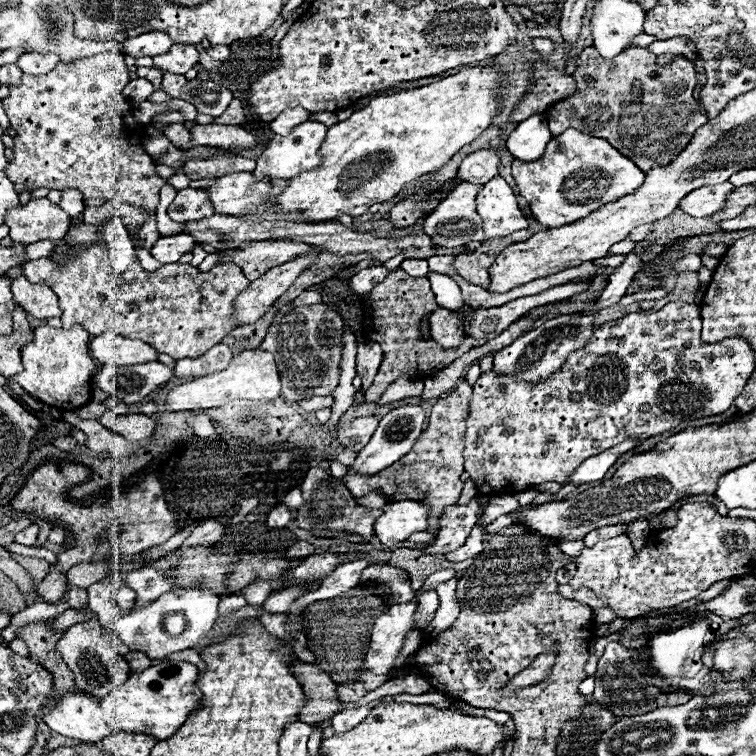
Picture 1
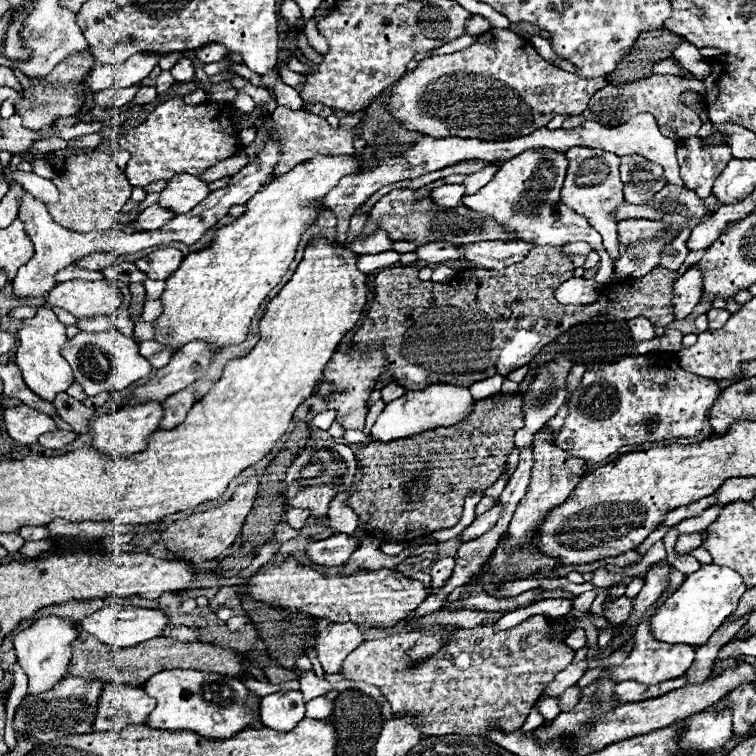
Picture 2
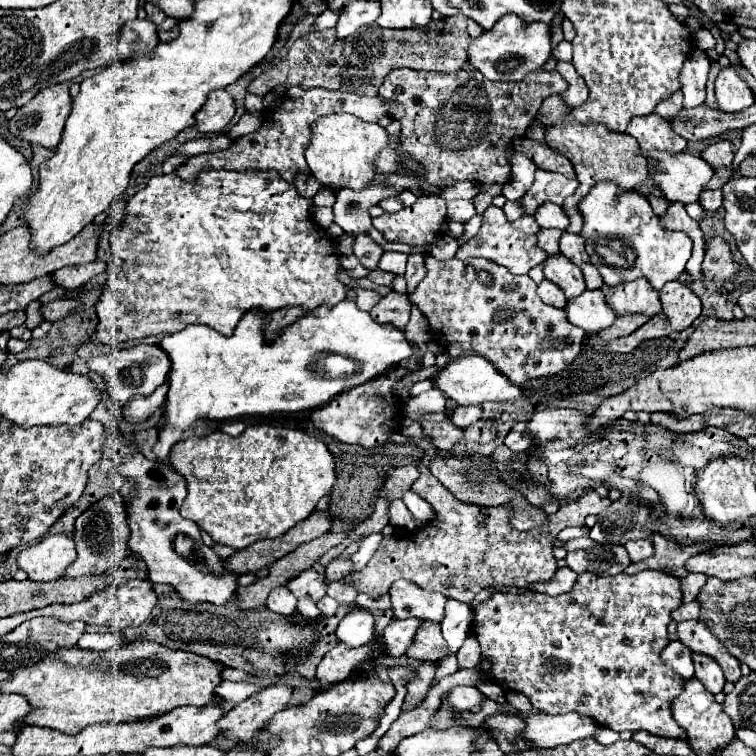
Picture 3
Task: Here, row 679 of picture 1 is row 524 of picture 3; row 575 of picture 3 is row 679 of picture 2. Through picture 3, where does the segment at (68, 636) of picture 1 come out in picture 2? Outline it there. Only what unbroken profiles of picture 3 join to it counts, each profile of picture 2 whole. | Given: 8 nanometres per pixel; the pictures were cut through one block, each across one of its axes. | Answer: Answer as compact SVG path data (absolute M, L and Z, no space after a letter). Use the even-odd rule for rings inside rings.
M66 676L60 682L60 688L52 688L52 692L44 692L40 696L26 696L22 700L14 716L14 730L32 736L34 742L50 742L54 738L64 738L68 734L90 734L92 724L96 720L102 688L104 682L100 680Z

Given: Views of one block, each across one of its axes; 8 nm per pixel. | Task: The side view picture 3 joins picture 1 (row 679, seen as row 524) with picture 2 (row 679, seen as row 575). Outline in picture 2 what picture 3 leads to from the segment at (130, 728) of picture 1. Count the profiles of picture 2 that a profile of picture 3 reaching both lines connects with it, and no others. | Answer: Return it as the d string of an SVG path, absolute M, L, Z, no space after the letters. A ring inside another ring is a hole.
M162 670L154 674L146 684L144 692L156 698L156 708L150 712L146 726L162 730L192 730L204 738L230 738L242 732L254 720L254 714L246 708L246 686L236 680L216 672L202 670ZM206 688L206 698L204 698Z

